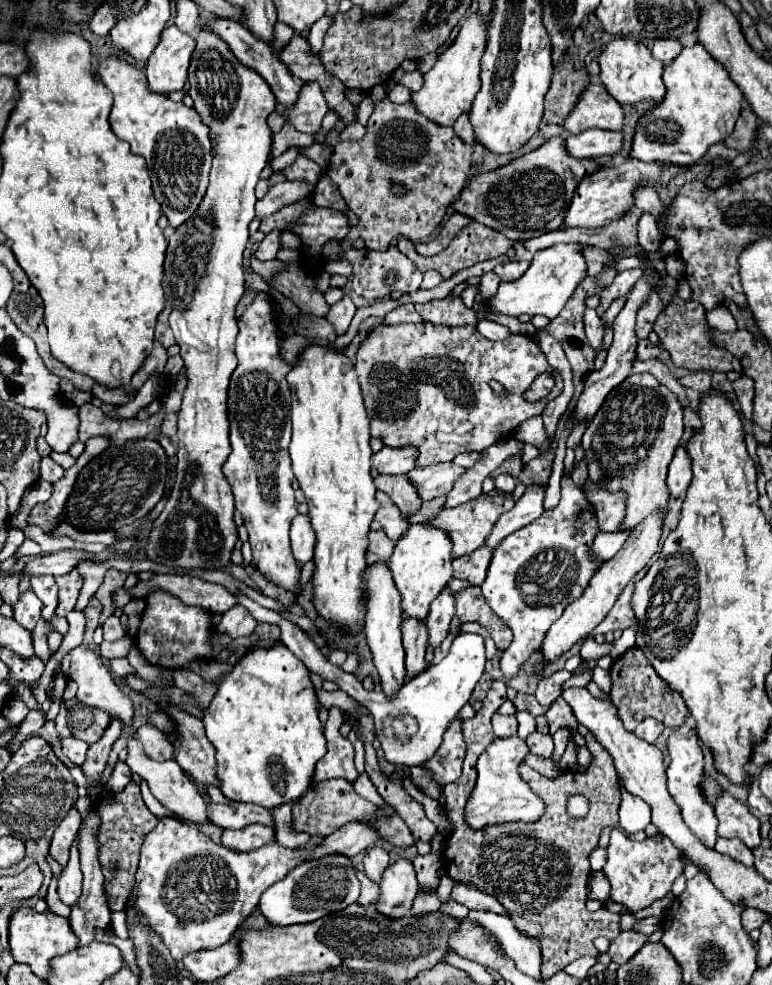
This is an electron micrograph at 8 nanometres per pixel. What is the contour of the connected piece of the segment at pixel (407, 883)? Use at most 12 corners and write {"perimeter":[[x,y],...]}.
{"perimeter":[[398,859],[382,875],[378,911],[410,913],[418,879],[412,861]]}

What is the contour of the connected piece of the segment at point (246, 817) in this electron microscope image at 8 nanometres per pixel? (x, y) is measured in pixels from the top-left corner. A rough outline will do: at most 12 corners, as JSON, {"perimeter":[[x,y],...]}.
{"perimeter":[[210,801],[208,817],[222,829],[252,823],[274,827],[274,817],[260,805]]}

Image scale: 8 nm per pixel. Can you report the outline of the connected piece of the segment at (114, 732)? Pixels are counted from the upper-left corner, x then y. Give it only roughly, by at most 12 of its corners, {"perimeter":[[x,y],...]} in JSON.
{"perimeter":[[112,719],[100,741],[90,745],[82,769],[98,781],[108,753],[122,731]]}

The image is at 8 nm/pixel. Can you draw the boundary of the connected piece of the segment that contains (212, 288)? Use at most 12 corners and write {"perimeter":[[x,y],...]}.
{"perimeter":[[202,31],[188,81],[210,185],[168,239],[186,365],[176,481],[144,551],[222,569],[238,541],[226,391],[276,97]]}

